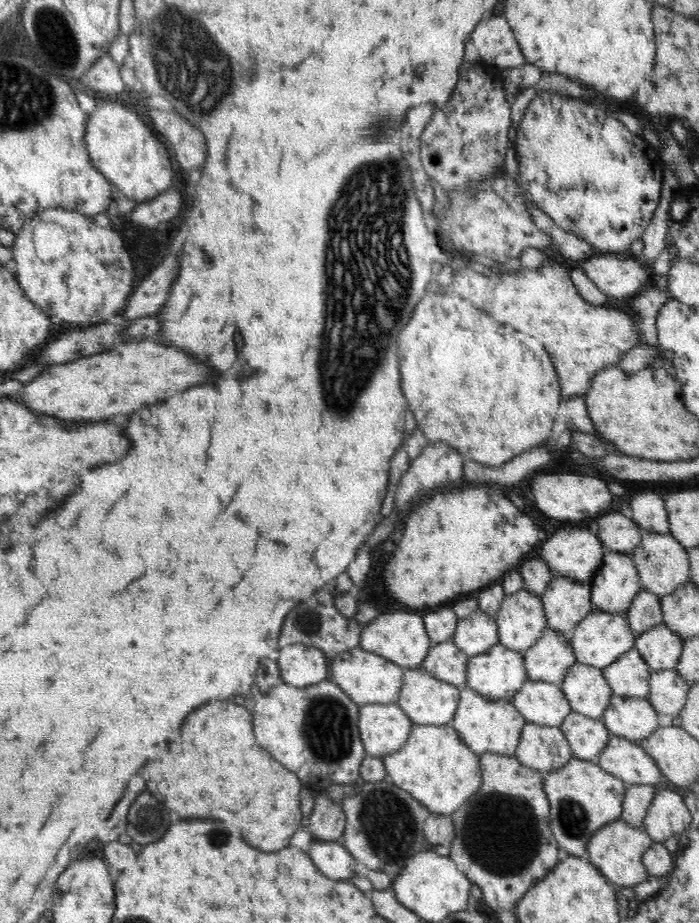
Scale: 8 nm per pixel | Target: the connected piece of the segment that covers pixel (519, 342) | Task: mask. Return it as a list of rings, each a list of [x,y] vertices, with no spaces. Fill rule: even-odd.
[[[455,292],[424,296],[408,324],[400,330],[398,358],[407,407],[413,412],[417,428],[424,432],[427,443],[446,442],[464,458],[483,465],[502,466],[550,436],[562,396],[548,352],[544,352],[540,340],[512,332],[507,324],[500,324],[485,310],[474,307],[461,296],[458,298]]]

